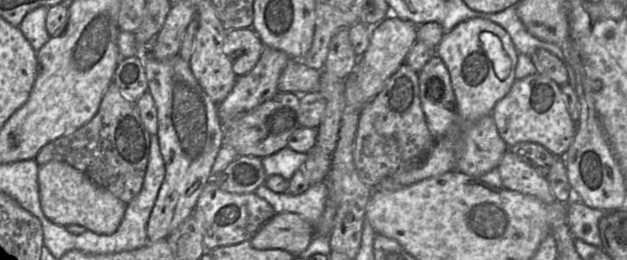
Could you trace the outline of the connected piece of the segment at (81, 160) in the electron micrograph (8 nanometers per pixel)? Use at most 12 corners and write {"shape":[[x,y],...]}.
{"shape":[[111,83],[98,112],[45,145],[130,203],[141,191],[151,134]]}

